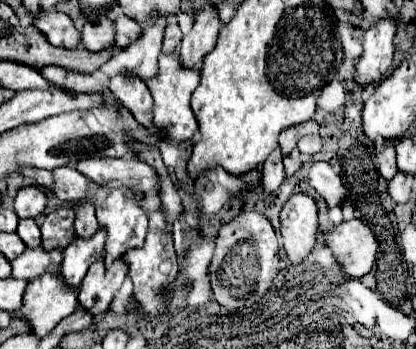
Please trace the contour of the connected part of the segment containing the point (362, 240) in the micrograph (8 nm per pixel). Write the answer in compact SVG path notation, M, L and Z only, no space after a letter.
M361 219L343 221L327 233L327 243L349 277L363 277L373 269L379 243Z

